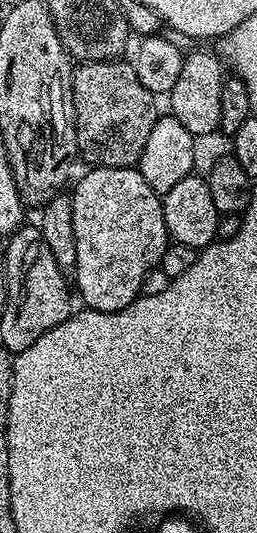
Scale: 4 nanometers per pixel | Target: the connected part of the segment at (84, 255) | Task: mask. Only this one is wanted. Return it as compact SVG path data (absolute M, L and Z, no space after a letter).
M99 164L76 184L75 191L70 191L69 197L73 204L73 236L77 236L73 286L78 297L79 294L83 297L82 305L97 312L117 312L133 304L143 294L145 276L158 267L169 245L160 195L145 184L145 176L141 176L137 168L127 164Z

